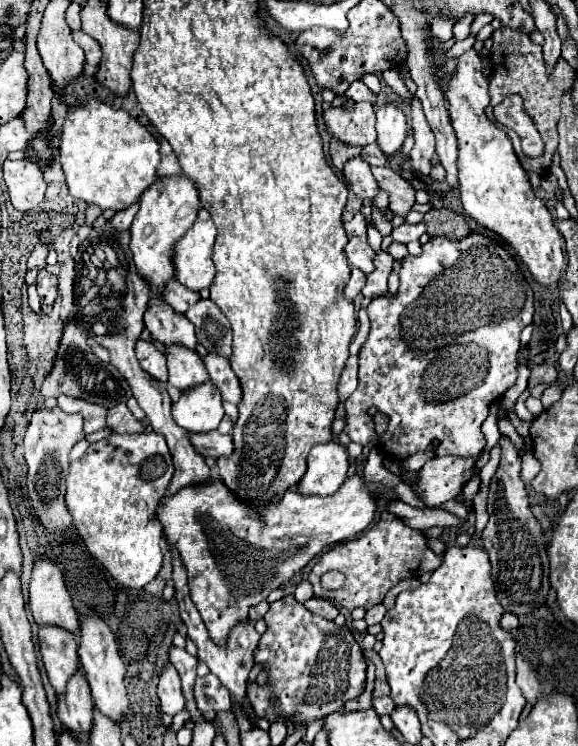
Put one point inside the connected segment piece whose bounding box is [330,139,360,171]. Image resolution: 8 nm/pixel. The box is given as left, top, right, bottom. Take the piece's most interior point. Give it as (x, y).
(340, 152)

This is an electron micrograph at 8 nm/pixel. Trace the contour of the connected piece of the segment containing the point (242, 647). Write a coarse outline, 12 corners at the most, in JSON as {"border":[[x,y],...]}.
{"border":[[168,543],[180,617],[198,659],[230,691],[246,699],[260,633],[246,619],[224,647],[212,643],[188,597],[184,565]]}

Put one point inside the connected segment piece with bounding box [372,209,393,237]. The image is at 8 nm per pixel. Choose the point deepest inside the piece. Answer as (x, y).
(385, 227)

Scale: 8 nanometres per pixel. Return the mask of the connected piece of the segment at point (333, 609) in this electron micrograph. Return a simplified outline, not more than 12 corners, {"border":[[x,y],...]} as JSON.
{"border":[[320,597],[308,599],[304,605],[312,613],[336,619],[340,613],[332,601]]}

